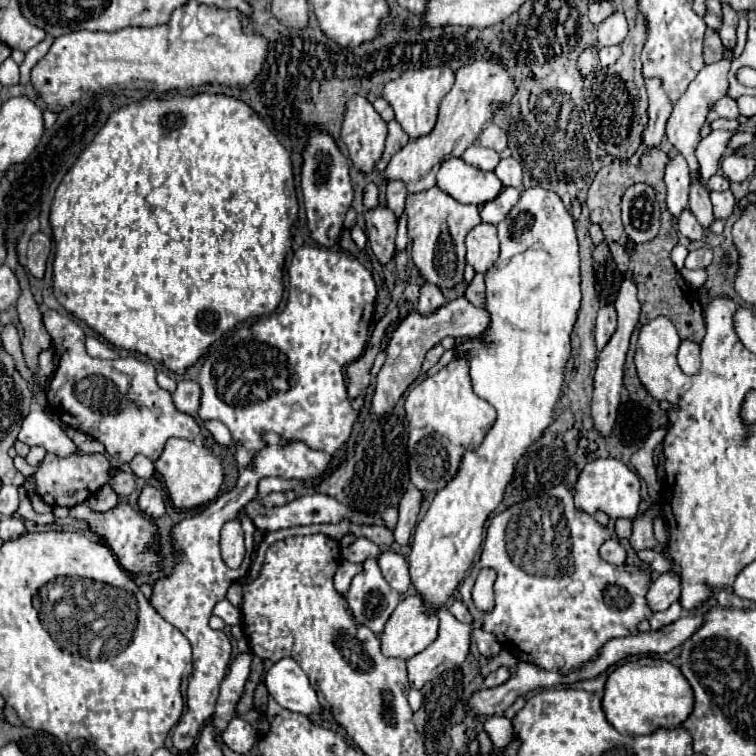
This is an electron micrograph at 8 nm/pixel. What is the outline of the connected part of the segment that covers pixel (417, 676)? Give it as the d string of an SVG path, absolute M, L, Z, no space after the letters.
M440 610L438 618L438 638L426 650L406 660L408 680L416 690L420 690L436 674L464 662L470 652L472 626L462 624L448 610Z

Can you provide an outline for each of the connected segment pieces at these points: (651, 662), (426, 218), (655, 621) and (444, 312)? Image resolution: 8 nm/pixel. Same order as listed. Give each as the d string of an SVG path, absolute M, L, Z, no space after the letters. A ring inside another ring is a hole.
M644 656L630 660L610 672L604 686L602 710L606 720L620 734L638 736L650 734L656 728L676 728L692 712L692 688L674 664Z
M430 188L424 194L410 194L406 198L406 216L408 216L408 236L410 236L410 256L420 272L420 276L438 286L438 288L456 288L464 282L464 266L466 266L466 234L478 226L480 214L474 204L460 204L452 196L444 194L440 188Z
M674 602L668 610L664 610L664 612L656 612L656 614L652 616L650 624L652 624L654 630L660 630L662 626L668 626L668 624L676 622L680 616L682 616L682 606L680 606L680 602Z
M456 298L450 304L442 306L440 310L436 310L432 316L424 318L420 316L416 310L412 314L408 314L400 326L396 328L396 332L392 334L392 340L386 348L386 362L382 366L382 370L376 376L376 392L372 398L372 420L382 418L384 414L388 414L398 400L402 398L402 394L406 392L406 388L418 378L420 374L420 366L424 362L426 352L436 346L442 338L446 336L454 336L454 338L476 338L482 336L490 326L490 314L486 308L474 306L472 302L468 302L466 298Z

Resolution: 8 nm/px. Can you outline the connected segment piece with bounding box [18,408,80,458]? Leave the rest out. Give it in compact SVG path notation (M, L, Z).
M40 408L28 414L18 434L18 440L22 440L28 446L42 446L46 448L46 452L56 454L58 458L68 458L80 452L72 438L68 438L68 434Z

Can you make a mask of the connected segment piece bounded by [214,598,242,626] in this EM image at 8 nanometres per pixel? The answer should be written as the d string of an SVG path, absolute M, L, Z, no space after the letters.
M226 598L222 602L216 604L216 610L214 610L216 616L220 616L226 624L234 626L234 624L240 624L242 622L242 612L238 608L234 608Z

